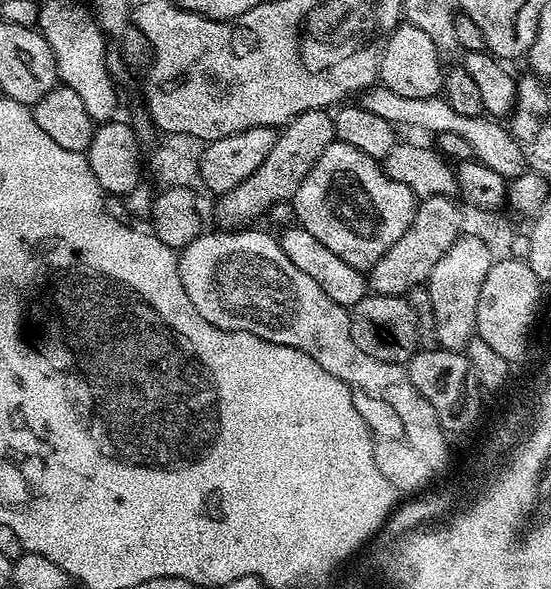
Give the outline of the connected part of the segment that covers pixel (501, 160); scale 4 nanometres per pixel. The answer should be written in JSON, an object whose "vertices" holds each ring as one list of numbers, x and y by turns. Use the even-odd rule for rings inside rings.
{"vertices":[[375,85,361,96,360,106,368,109,368,113,376,113,384,117,384,121,402,127,415,127,418,131,431,131,431,136,440,133,457,133,464,137,468,145,472,145,474,156,478,162,488,165,488,169,496,169,496,173,513,177,521,175,526,167,526,158,522,155,520,145,505,126,502,127,497,118,487,117,485,114,476,117,464,117,456,113,452,105,441,94,432,97,400,97,400,93,392,93,392,89]]}

